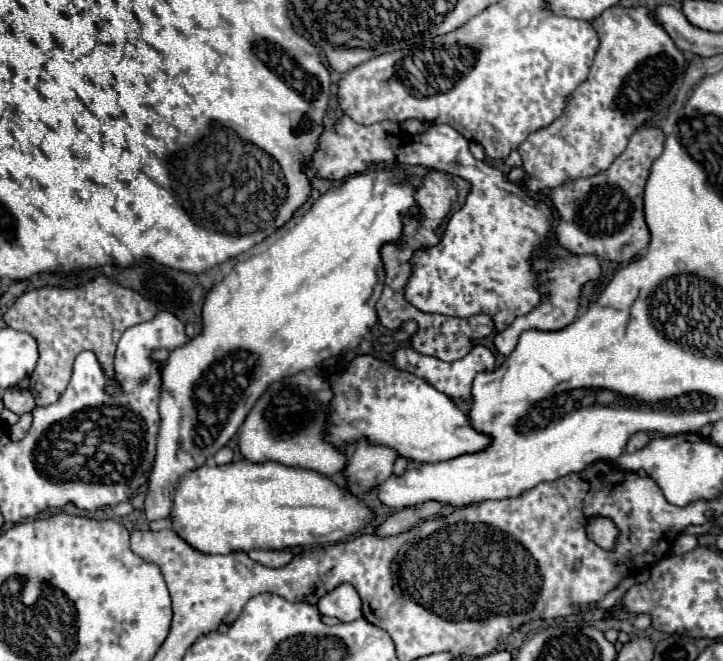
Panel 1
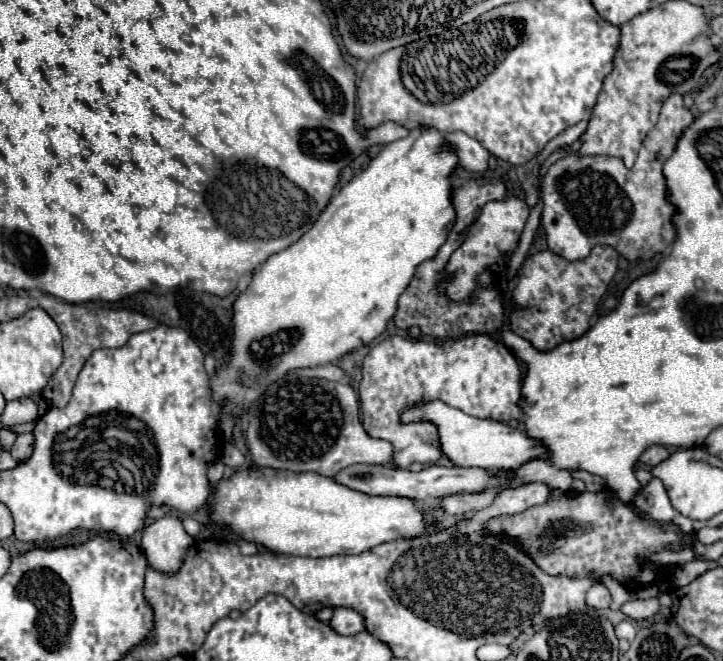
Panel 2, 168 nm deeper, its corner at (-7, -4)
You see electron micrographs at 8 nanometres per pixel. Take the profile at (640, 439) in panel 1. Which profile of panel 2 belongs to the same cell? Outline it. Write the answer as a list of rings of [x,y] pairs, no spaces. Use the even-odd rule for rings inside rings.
[[[653,444],[653,446],[649,446],[649,448],[639,456],[639,464],[647,466],[647,468],[653,468],[653,466],[657,466],[661,460],[665,460],[667,456],[669,456],[669,450],[667,450],[667,448]]]

